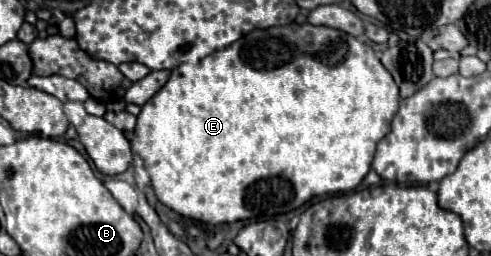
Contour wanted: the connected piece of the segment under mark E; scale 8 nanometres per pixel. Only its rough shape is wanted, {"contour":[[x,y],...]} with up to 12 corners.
{"contour":[[332,27],[172,69],[132,151],[212,225],[356,189],[400,95]]}

